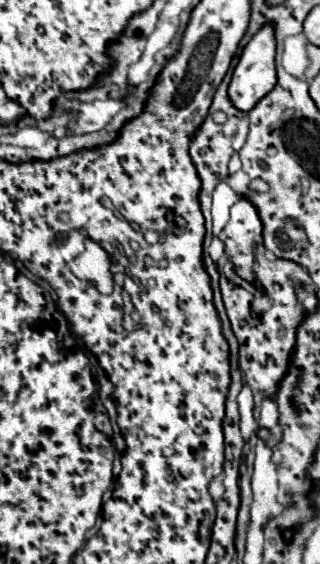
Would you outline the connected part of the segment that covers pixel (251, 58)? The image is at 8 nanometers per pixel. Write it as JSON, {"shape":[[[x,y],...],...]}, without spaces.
{"shape":[[[270,21],[266,23],[252,39],[250,43],[244,47],[238,65],[234,67],[232,73],[232,81],[230,81],[230,101],[234,103],[236,109],[240,111],[250,111],[264,95],[268,95],[274,85],[276,85],[276,63],[274,63],[274,55],[276,55],[276,39],[274,39],[274,29],[276,25]]]}

